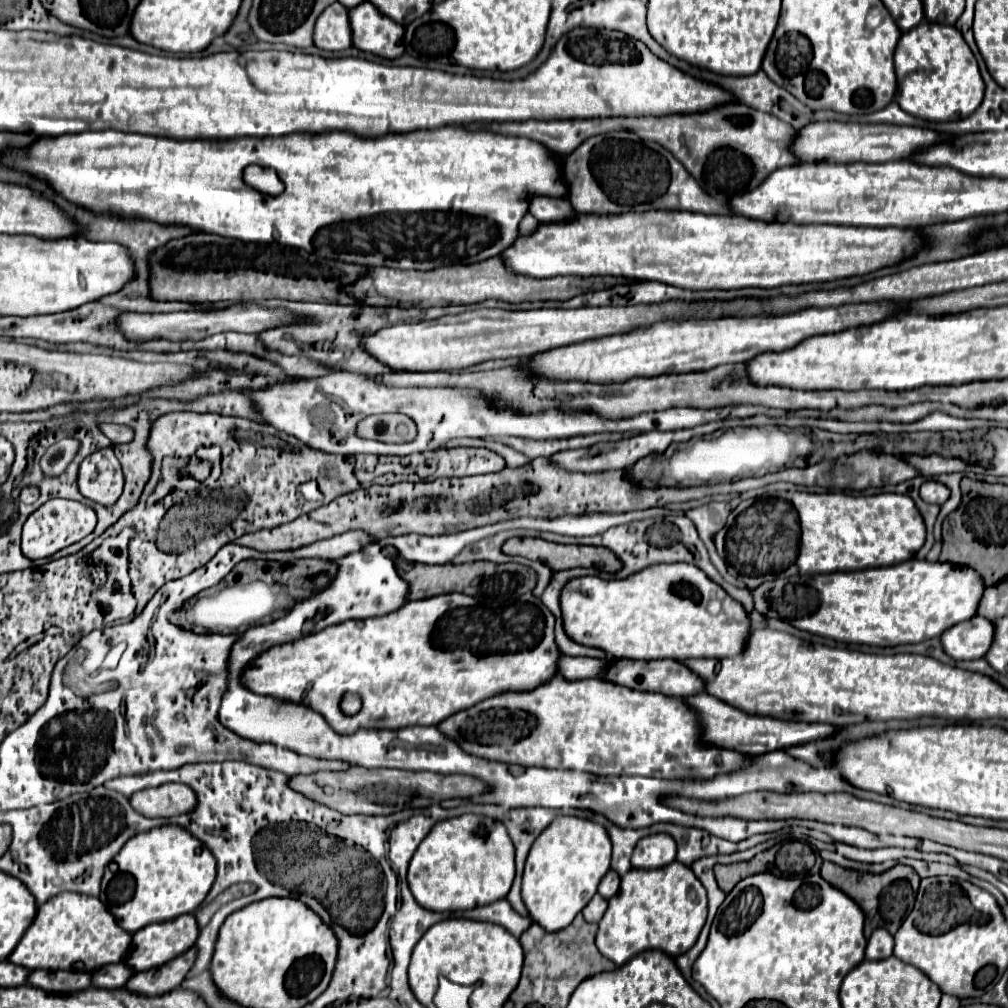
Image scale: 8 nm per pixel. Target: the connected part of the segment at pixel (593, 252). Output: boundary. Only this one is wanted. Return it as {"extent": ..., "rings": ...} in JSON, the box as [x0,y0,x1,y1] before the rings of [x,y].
{"extent":[502,211,922,289],"rings":[[[644,211],[626,215],[574,215],[564,221],[540,223],[530,235],[518,239],[502,251],[502,261],[516,275],[536,279],[558,275],[614,275],[640,281],[660,281],[682,289],[742,289],[742,287],[782,287],[790,283],[834,281],[852,275],[866,275],[878,267],[894,265],[910,257],[922,245],[914,229],[898,227],[842,227],[842,225],[798,225],[768,223],[740,215],[706,215],[692,211]]]}

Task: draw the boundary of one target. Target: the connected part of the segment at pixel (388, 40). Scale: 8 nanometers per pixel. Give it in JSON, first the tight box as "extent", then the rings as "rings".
{"extent":[350,1,404,59],"rings":[[[370,1],[350,9],[352,43],[360,51],[368,51],[386,59],[396,59],[404,53],[404,27],[386,19]]]}

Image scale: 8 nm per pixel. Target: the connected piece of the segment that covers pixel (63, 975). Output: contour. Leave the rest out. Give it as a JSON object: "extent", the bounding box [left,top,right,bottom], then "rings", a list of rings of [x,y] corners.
{"extent":[28,971,92,993],"rings":[[[32,971],[28,977],[28,985],[34,985],[44,991],[66,993],[92,987],[92,977],[90,973],[80,971]]]}

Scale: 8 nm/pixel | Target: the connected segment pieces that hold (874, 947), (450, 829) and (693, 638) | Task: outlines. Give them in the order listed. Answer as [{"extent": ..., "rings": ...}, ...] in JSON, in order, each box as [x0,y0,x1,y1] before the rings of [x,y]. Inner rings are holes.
[{"extent":[866,929,894,961],"rings":[[[876,929],[866,945],[866,959],[876,961],[876,959],[886,959],[892,955],[894,949],[894,939],[886,929]]]},{"extent":[408,813,514,911],"rings":[[[466,813],[438,821],[418,845],[408,883],[414,899],[430,911],[460,911],[494,903],[508,895],[514,881],[514,843],[506,827],[488,815]]]},{"extent":[560,563,750,659],"rings":[[[692,563],[674,565],[652,565],[626,579],[604,581],[600,577],[580,577],[566,583],[560,595],[564,629],[576,643],[598,647],[616,659],[724,659],[736,657],[746,649],[750,637],[750,615],[732,599],[722,587],[702,573],[702,569]],[[694,591],[696,597],[686,597],[684,593]]]}]

